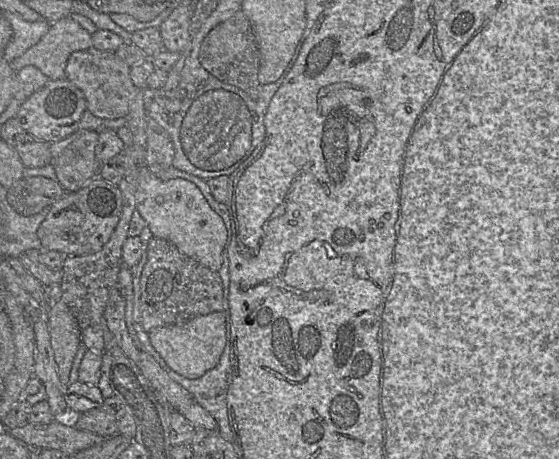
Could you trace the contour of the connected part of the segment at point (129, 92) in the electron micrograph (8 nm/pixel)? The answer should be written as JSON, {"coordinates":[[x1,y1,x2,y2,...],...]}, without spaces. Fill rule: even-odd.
{"coordinates":[[93,47,72,53,67,61,66,79,82,91,86,110,103,120,126,117,136,96,130,78,130,67,114,52,99,51]]}

